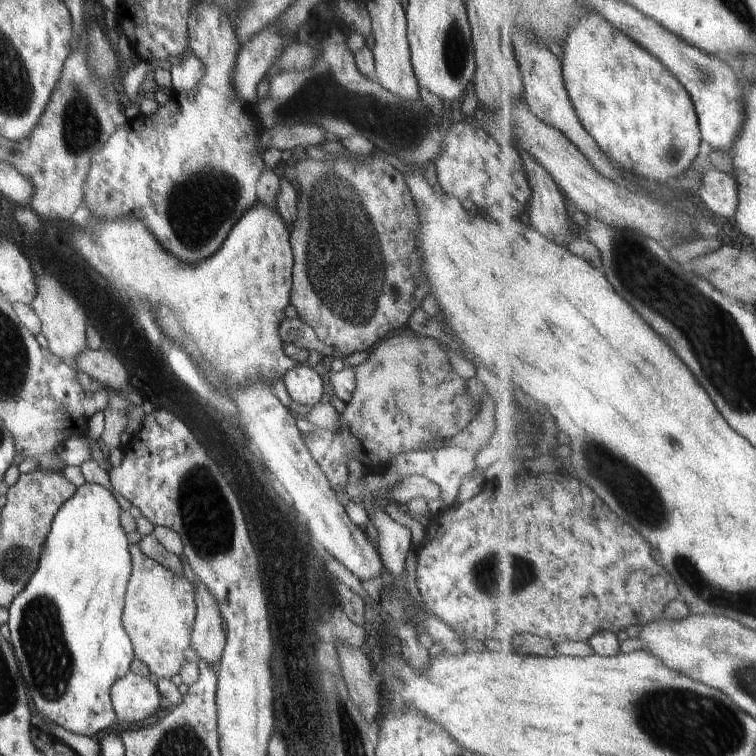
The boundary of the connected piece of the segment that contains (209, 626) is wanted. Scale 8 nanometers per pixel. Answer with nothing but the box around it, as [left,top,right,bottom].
[191,578,227,670]

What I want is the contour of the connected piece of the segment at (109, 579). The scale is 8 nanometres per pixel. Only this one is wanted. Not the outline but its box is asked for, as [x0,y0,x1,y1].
[7,482,135,737]

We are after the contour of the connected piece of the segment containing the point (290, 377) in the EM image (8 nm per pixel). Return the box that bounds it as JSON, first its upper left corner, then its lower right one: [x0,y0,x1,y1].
[284,364,324,406]

